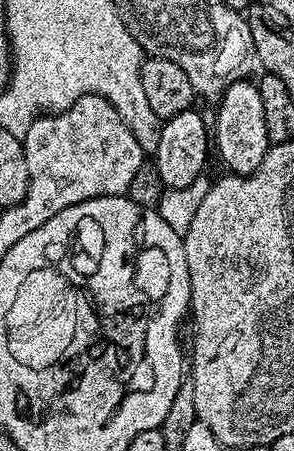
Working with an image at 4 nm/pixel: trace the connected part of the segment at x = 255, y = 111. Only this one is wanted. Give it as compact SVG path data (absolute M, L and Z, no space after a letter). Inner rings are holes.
M250 79L232 83L223 91L218 107L218 118L212 121L212 145L216 157L218 153L231 174L247 177L264 163L264 155L268 155L271 147L268 127L264 127L264 102L260 100L257 84Z

